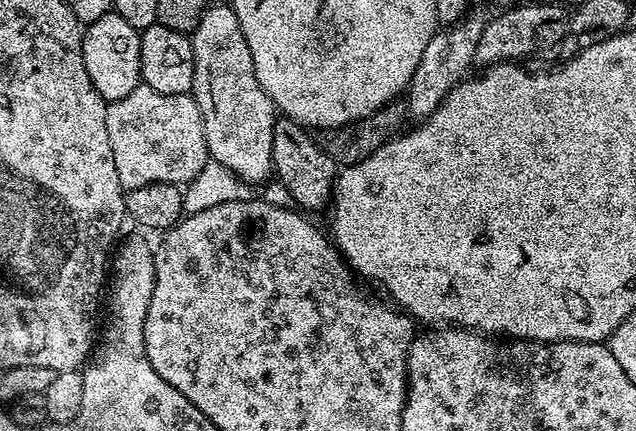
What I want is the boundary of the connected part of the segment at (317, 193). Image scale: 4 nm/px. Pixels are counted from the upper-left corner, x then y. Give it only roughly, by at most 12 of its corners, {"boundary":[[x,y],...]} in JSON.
{"boundary":[[280,116],[273,173],[300,210],[326,210],[337,162]]}

